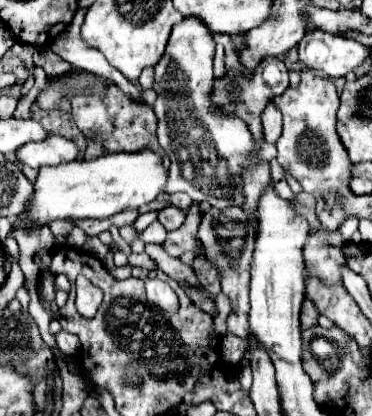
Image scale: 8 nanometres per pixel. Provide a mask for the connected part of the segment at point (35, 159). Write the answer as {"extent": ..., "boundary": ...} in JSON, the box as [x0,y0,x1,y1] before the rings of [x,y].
{"extent":[16,136,82,166],"boundary":[[[48,136],[44,142],[30,142],[16,150],[16,158],[26,166],[58,166],[64,162],[78,160],[82,154],[74,140],[64,136]]]}

